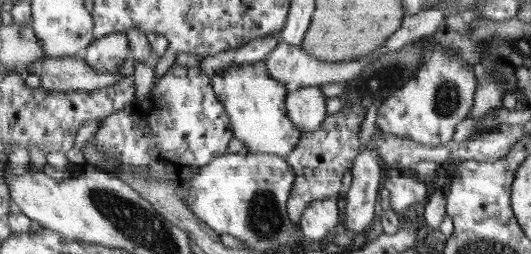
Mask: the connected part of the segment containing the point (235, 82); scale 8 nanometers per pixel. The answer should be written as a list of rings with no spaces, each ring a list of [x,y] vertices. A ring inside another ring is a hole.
[[[265,61],[229,67],[213,79],[214,92],[225,106],[231,129],[236,139],[242,141],[245,151],[286,157],[298,147],[303,131],[289,117],[286,102],[289,92],[281,82],[270,77]]]

